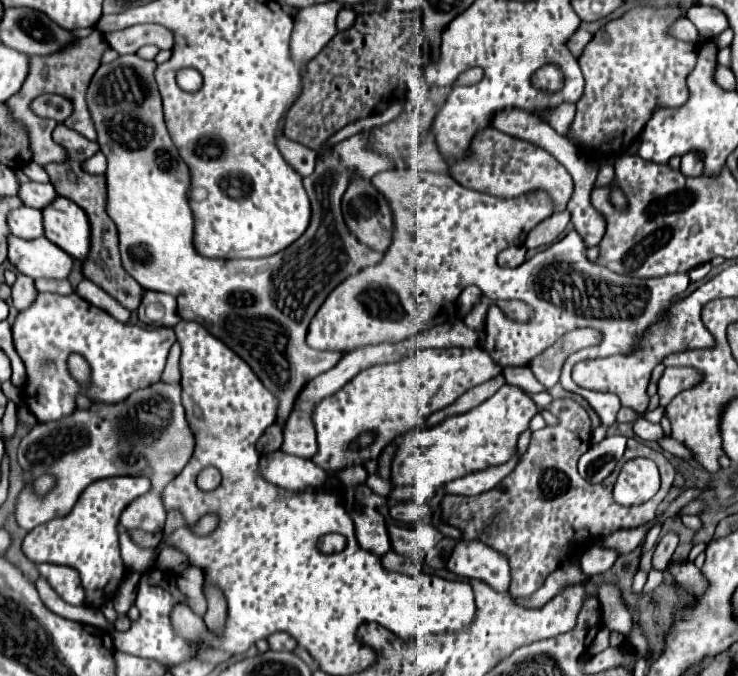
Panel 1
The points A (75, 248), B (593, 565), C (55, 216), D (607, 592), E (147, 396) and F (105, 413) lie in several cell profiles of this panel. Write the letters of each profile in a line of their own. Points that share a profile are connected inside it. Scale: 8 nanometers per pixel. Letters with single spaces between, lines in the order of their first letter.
A C
B
D
E F

